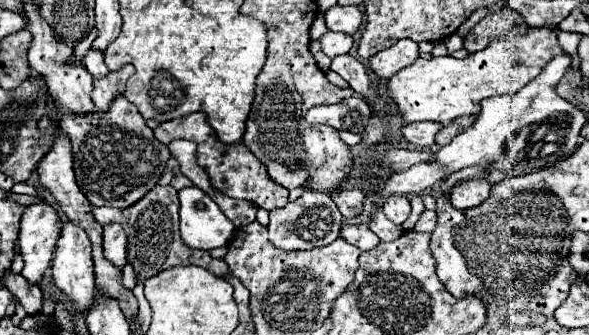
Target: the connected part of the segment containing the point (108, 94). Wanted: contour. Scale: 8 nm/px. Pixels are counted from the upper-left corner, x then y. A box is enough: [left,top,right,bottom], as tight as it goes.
[91,65,133,113]

